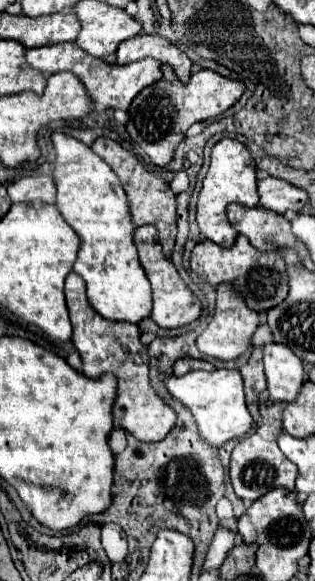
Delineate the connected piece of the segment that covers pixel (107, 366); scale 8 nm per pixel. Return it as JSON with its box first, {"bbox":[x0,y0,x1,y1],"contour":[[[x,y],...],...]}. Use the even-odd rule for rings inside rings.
{"bbox":[66,273,176,441],"contour":[[[70,273],[66,277],[66,305],[70,313],[70,321],[74,327],[72,343],[76,345],[80,359],[84,363],[82,373],[90,379],[98,379],[104,373],[112,373],[118,381],[118,391],[112,407],[114,427],[124,429],[126,433],[134,435],[138,441],[160,441],[164,439],[176,423],[176,413],[154,393],[148,383],[148,353],[146,347],[140,343],[138,325],[126,321],[108,321],[100,317],[86,299],[84,281]]]}

